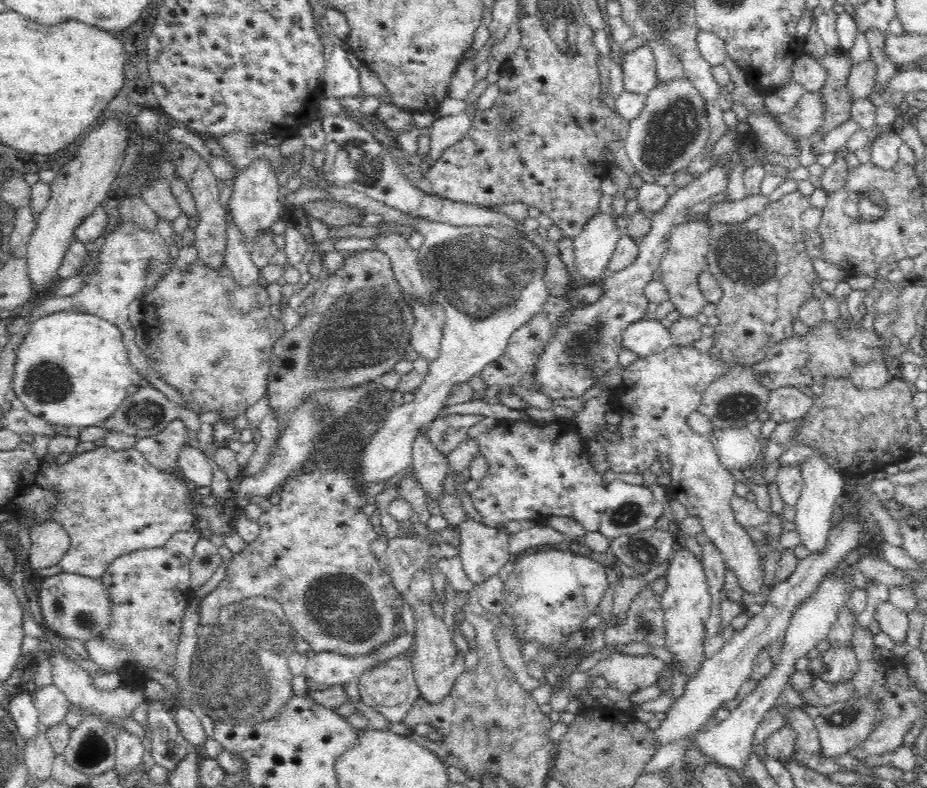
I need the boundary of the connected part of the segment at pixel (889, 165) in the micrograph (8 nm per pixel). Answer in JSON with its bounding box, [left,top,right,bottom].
[869,129,902,171]

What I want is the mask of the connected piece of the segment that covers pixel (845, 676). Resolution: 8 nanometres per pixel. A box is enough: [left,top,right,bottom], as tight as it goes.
[818,645,859,682]

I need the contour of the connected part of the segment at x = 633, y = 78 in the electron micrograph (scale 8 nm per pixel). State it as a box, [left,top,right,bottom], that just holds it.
[623,42,658,93]

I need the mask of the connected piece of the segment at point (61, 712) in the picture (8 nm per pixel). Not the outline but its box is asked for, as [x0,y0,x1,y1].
[33,682,70,728]

